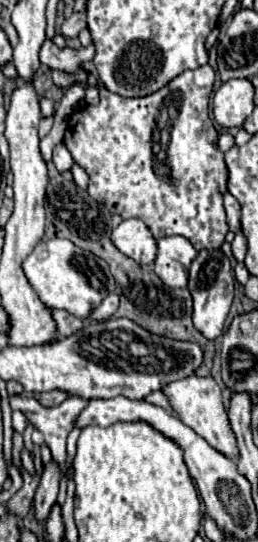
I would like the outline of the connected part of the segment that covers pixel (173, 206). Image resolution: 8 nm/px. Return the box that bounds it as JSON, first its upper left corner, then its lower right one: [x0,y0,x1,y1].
[65,64,229,250]

